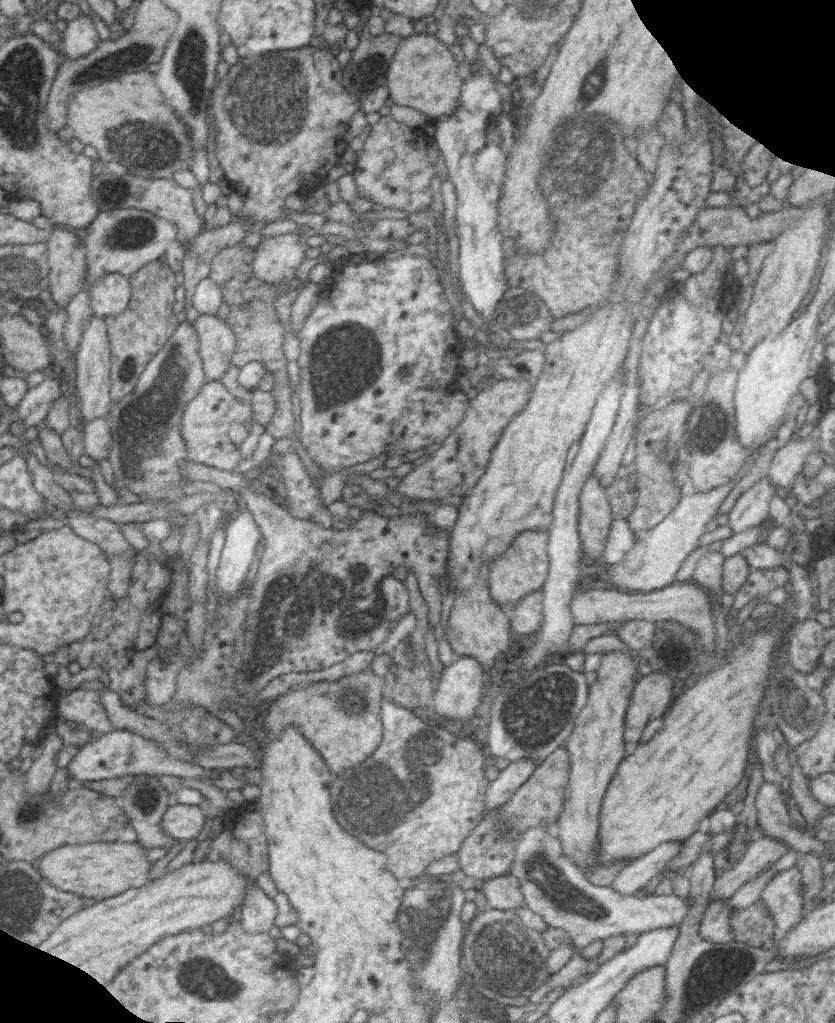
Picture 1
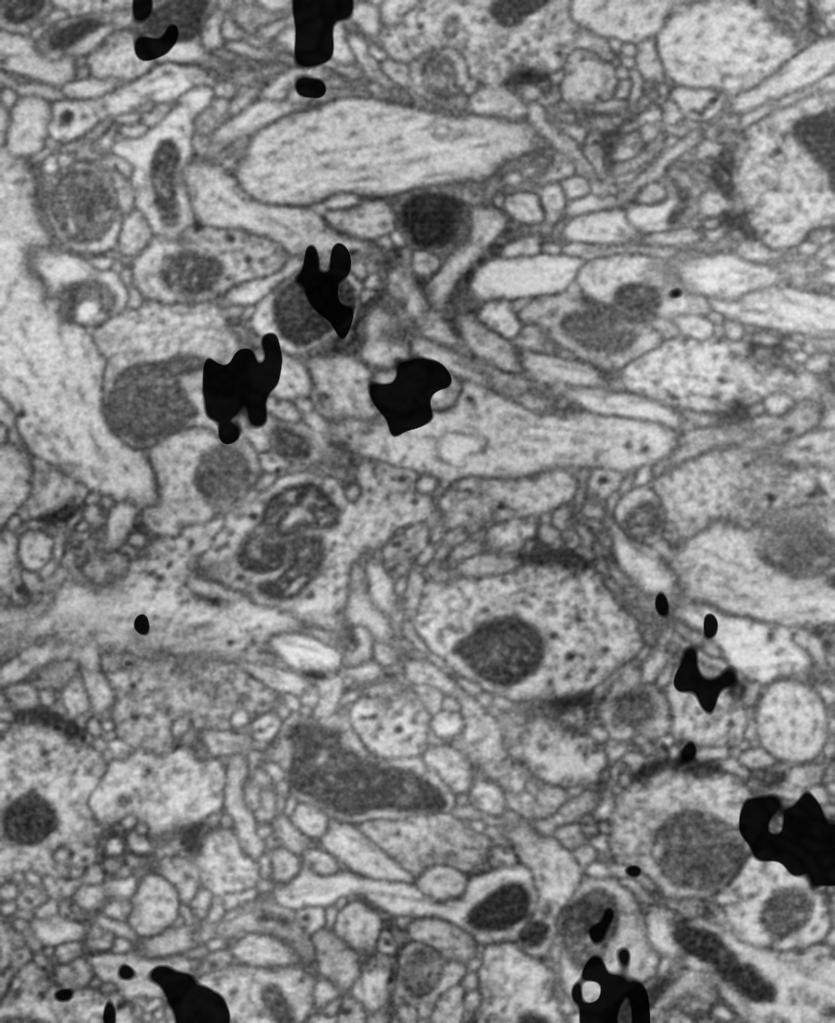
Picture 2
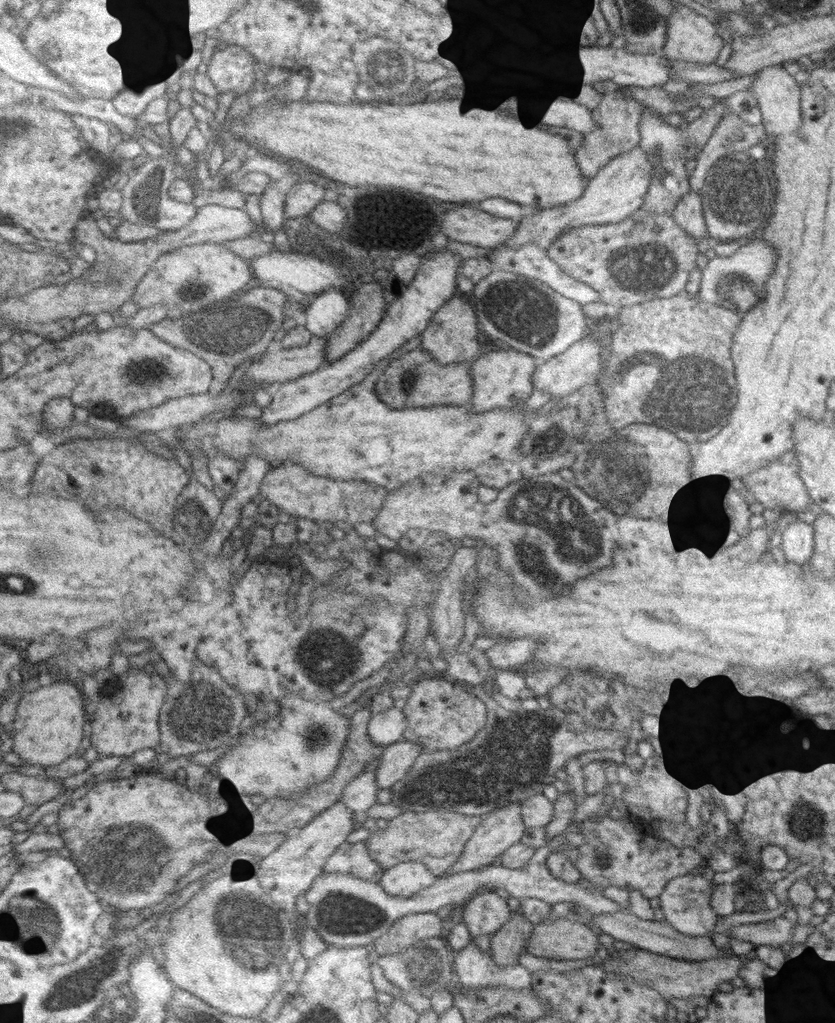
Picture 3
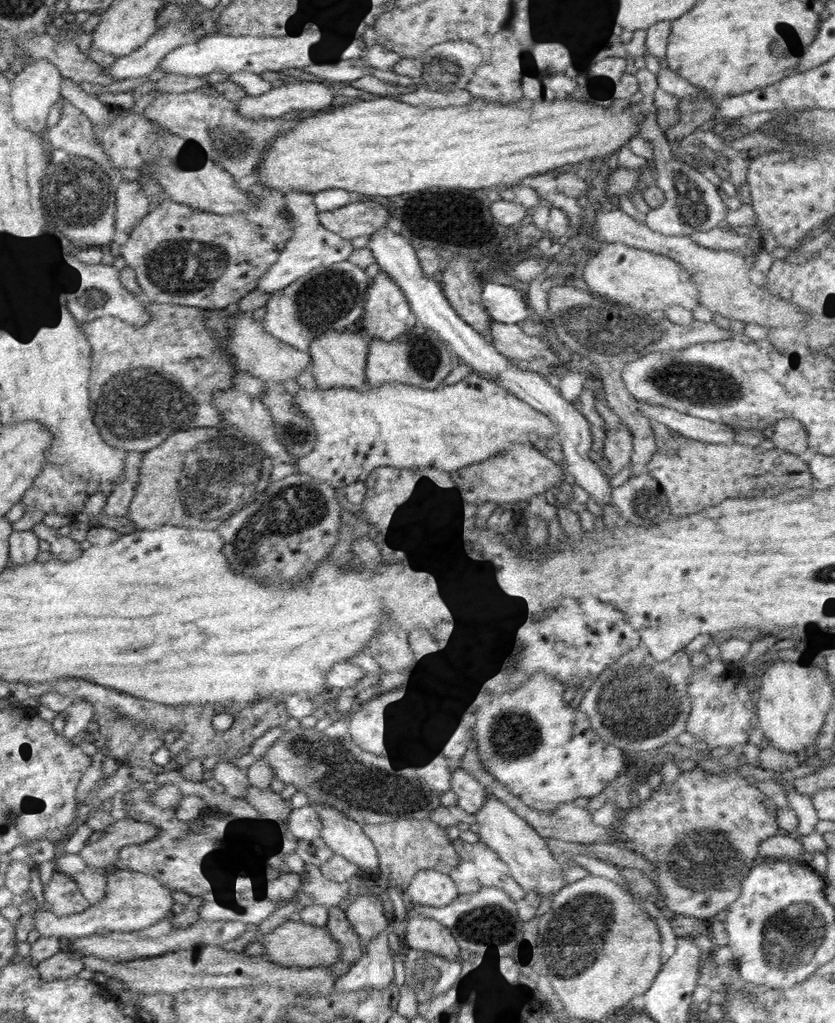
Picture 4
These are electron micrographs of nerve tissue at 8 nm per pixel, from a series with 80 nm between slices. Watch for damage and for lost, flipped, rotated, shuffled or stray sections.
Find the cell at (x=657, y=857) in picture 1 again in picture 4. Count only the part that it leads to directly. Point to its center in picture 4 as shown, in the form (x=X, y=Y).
(x=289, y=98)

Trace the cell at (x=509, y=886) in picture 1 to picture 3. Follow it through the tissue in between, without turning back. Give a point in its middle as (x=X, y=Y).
(x=688, y=212)

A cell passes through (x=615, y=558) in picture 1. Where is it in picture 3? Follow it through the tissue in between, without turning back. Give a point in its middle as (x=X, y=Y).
(x=326, y=311)

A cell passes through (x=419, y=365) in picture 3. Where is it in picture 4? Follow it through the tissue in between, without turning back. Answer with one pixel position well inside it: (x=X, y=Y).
(x=419, y=357)

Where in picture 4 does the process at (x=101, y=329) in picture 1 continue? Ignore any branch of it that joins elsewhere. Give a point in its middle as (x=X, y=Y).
(x=344, y=836)

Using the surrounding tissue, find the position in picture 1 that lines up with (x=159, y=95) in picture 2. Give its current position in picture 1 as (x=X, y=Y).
(x=642, y=947)

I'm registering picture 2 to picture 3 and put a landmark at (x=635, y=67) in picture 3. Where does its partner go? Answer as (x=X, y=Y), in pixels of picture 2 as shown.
(x=187, y=71)

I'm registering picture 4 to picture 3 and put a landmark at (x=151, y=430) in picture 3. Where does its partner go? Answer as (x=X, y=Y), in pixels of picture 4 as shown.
(x=693, y=437)

